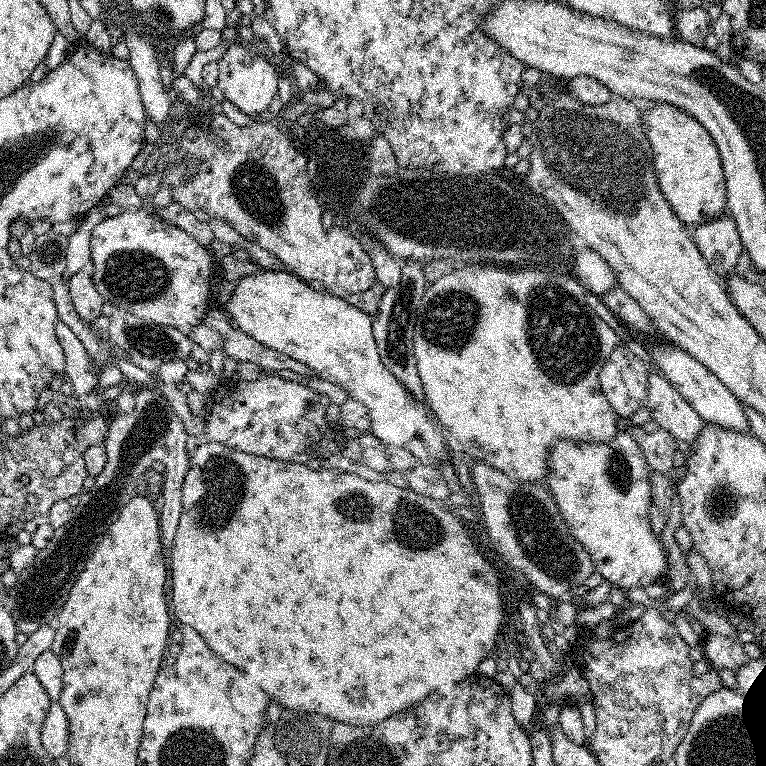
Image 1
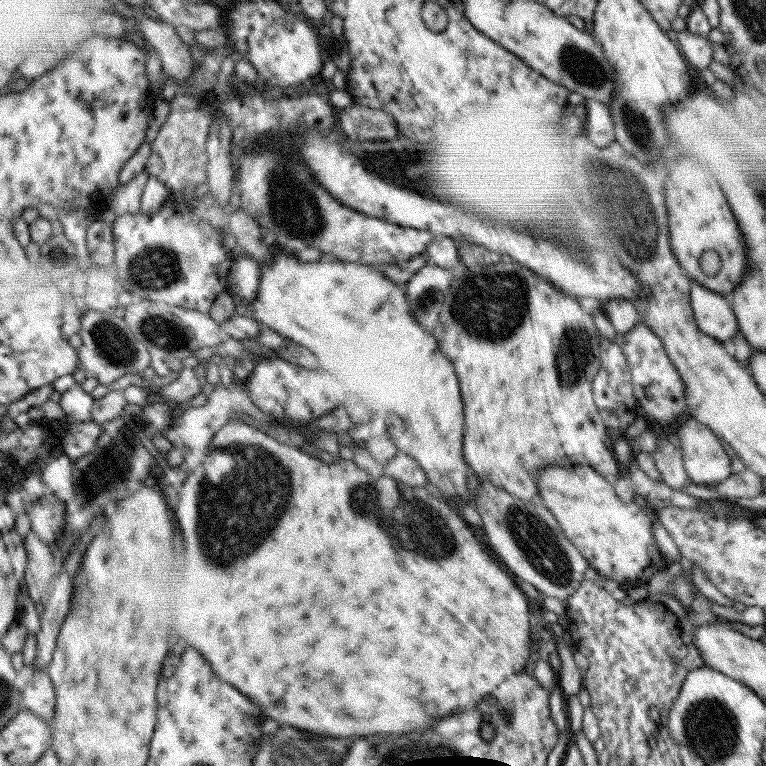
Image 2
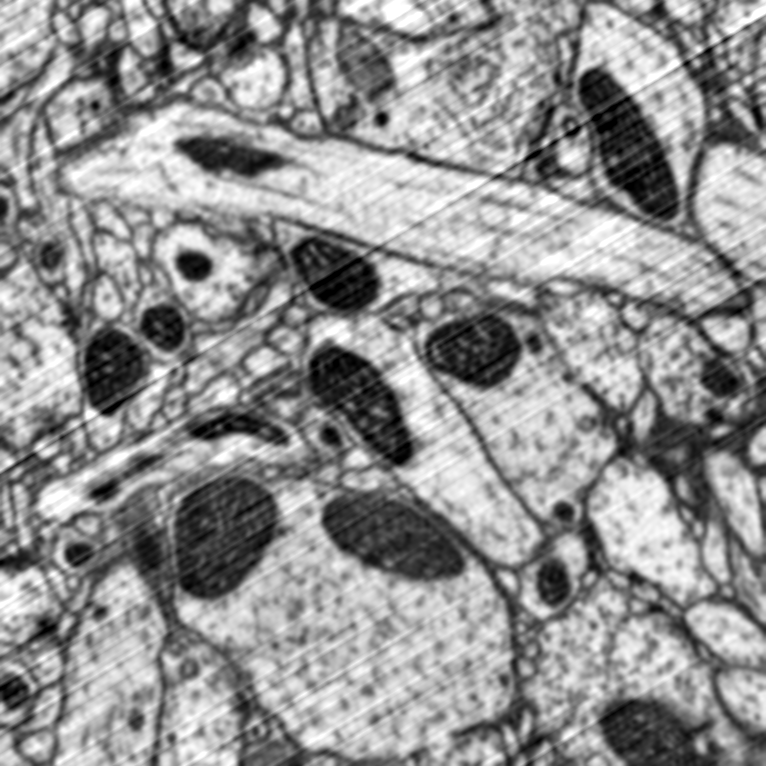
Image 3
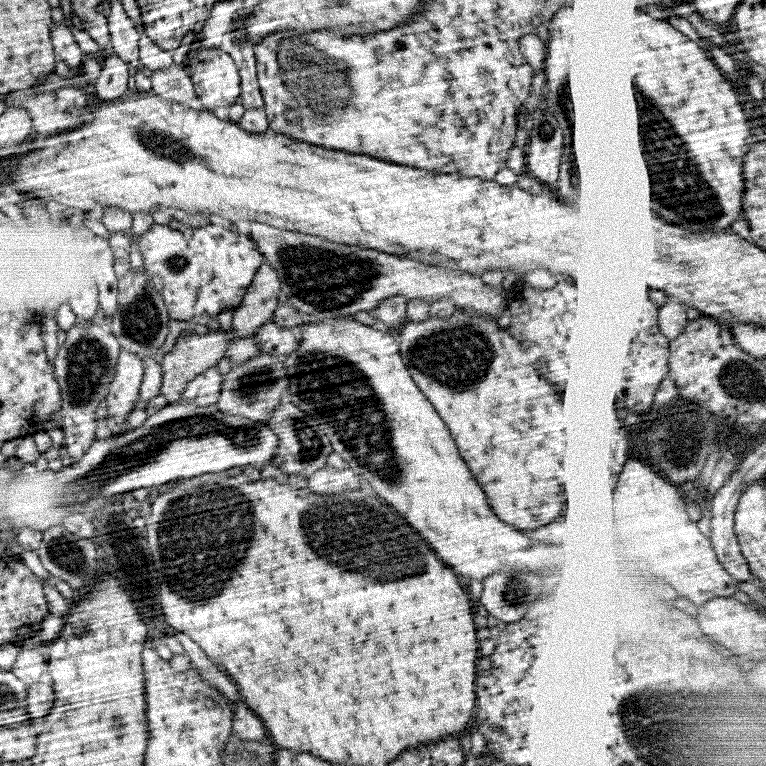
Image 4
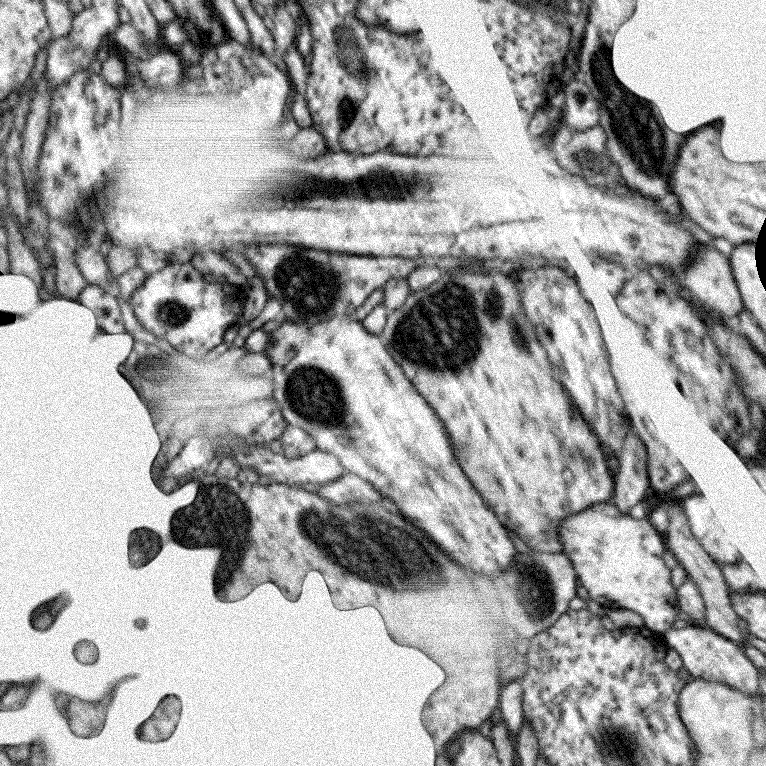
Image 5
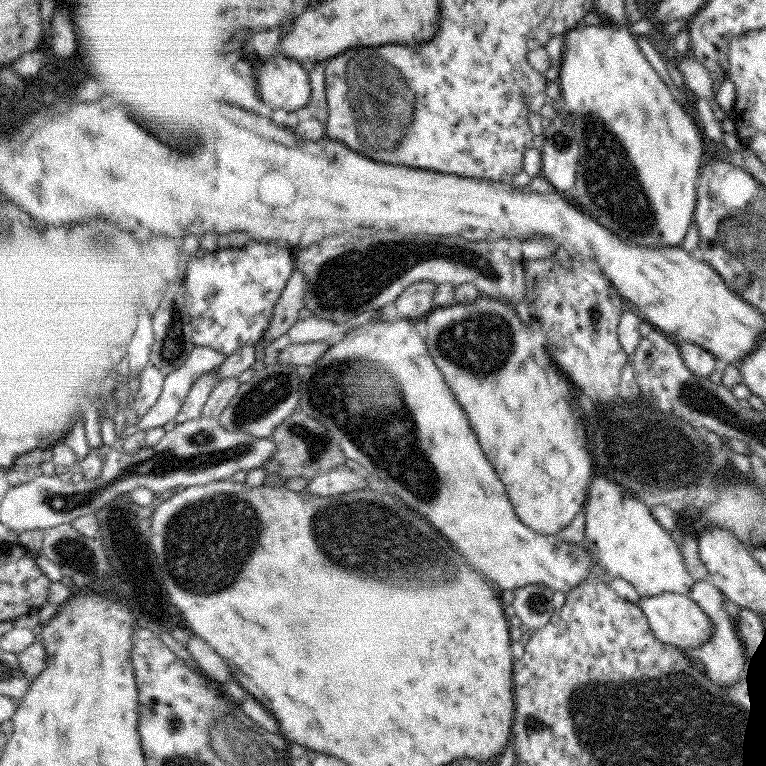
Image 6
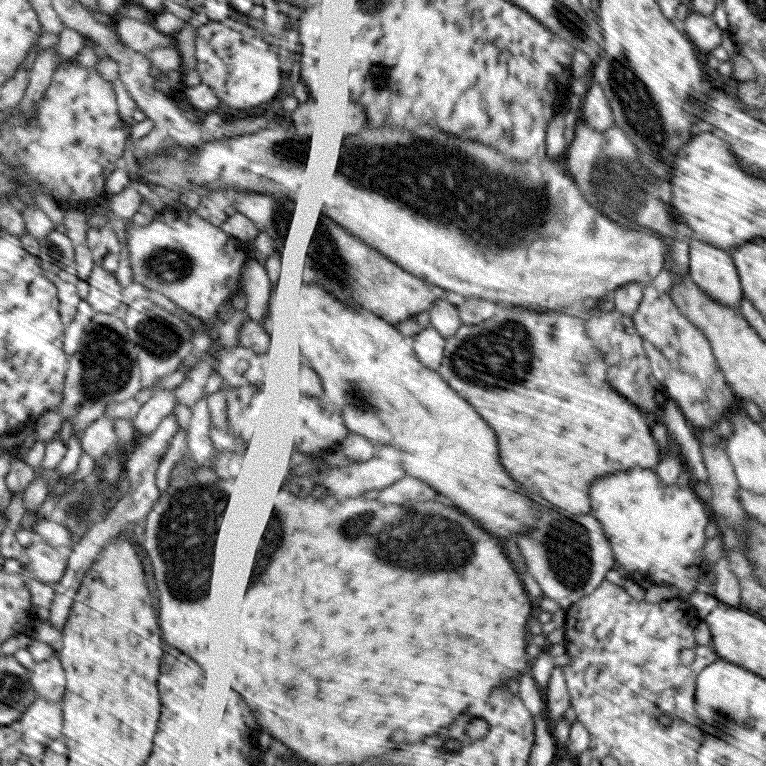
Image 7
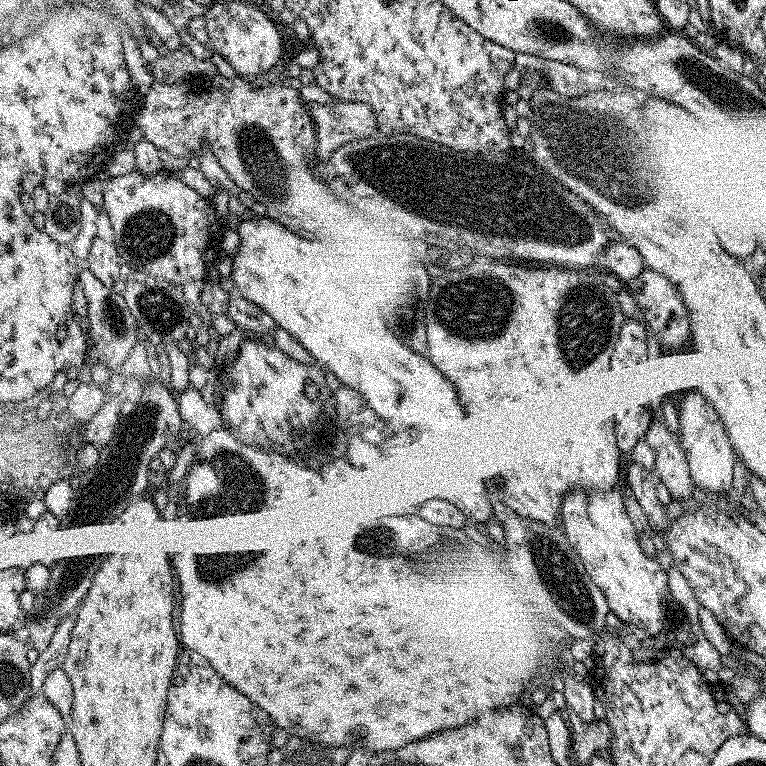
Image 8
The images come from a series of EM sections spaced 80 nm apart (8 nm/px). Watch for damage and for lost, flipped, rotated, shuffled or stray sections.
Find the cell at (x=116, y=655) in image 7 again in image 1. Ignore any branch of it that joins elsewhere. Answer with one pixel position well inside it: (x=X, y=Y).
(x=111, y=632)

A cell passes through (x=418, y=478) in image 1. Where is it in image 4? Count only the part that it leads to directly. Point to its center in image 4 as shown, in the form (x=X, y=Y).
(x=327, y=481)

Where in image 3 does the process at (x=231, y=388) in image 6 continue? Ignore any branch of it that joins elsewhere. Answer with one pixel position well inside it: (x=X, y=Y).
(x=223, y=392)

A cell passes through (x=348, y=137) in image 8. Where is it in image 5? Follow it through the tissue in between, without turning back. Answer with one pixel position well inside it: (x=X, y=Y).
(x=307, y=143)

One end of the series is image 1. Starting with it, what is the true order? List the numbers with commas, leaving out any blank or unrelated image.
1, 8, 2, 7, 5, 3, 4, 6

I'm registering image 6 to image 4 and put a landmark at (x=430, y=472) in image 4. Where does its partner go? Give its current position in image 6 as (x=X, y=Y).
(x=453, y=471)

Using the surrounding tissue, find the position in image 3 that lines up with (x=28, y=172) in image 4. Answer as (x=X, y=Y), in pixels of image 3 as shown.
(x=43, y=172)

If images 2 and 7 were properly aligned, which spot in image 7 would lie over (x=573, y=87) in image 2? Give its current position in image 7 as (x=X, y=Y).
(x=573, y=49)

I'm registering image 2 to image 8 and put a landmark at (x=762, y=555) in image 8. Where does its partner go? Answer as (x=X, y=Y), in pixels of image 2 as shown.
(x=743, y=517)

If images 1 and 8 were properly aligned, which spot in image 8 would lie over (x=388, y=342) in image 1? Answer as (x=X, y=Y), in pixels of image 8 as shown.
(x=393, y=316)

